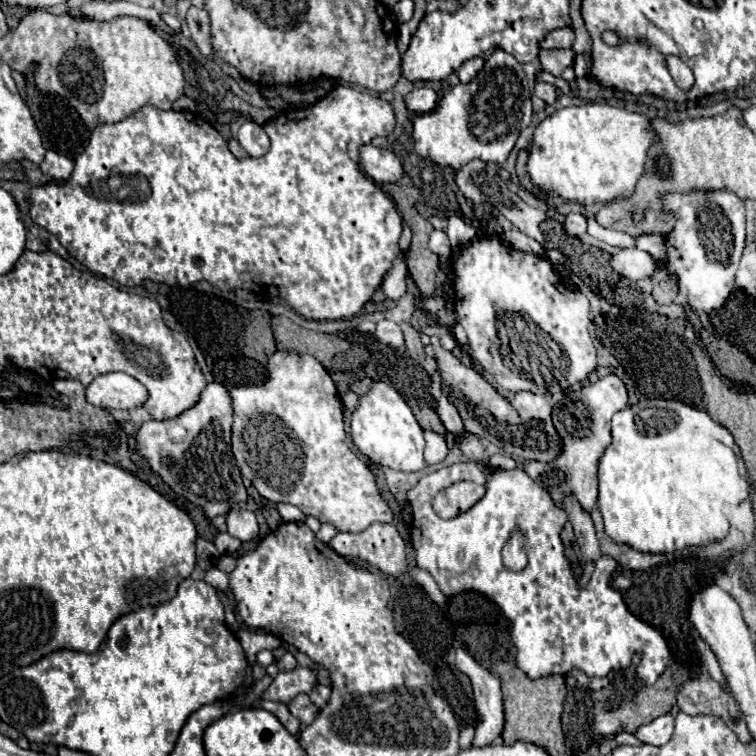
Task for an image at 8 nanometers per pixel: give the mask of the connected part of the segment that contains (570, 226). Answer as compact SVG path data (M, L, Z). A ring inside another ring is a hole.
M570 213L566 217L566 223L564 223L564 229L568 231L568 235L584 235L586 233L586 227L588 227L588 219L586 215L580 215L580 213Z

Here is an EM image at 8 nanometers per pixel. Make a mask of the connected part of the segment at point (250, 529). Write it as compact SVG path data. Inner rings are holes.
M230 509L226 515L228 533L240 541L250 541L258 537L258 521L252 511Z

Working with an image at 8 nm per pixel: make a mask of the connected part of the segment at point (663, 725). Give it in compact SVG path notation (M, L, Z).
M662 715L662 717L654 719L652 723L642 725L634 735L642 743L646 743L646 745L660 747L660 745L666 745L670 741L672 731L674 731L674 719L672 719L672 715Z

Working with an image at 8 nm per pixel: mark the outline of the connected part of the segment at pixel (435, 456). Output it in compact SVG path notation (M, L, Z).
M426 431L424 439L426 439L426 451L424 451L426 465L432 467L432 465L444 461L446 455L448 455L448 447L446 447L444 437L438 435L438 433L434 433L434 431Z

